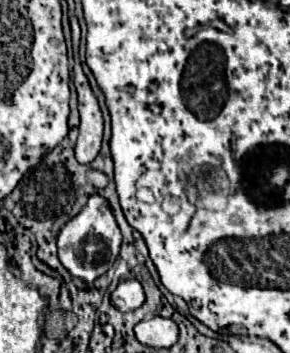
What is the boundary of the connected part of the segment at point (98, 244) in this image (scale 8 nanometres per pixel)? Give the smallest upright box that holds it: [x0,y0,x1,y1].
[58,194,122,282]

